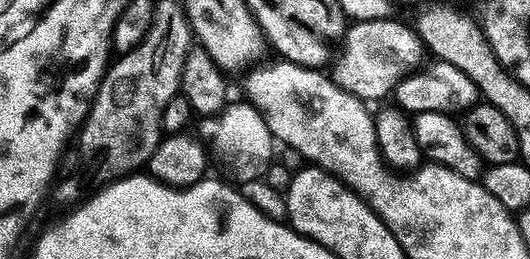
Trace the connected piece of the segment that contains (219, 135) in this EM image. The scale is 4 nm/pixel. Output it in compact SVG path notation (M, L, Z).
M246 100L227 103L221 112L212 116L201 117L196 130L199 139L210 146L211 151L238 178L239 183L263 177L273 159L274 137L266 126L265 118L252 104Z

